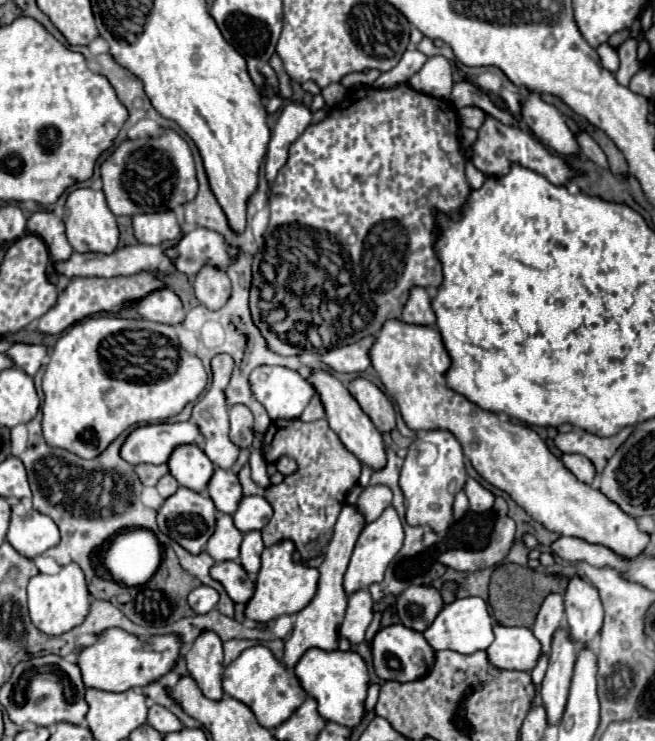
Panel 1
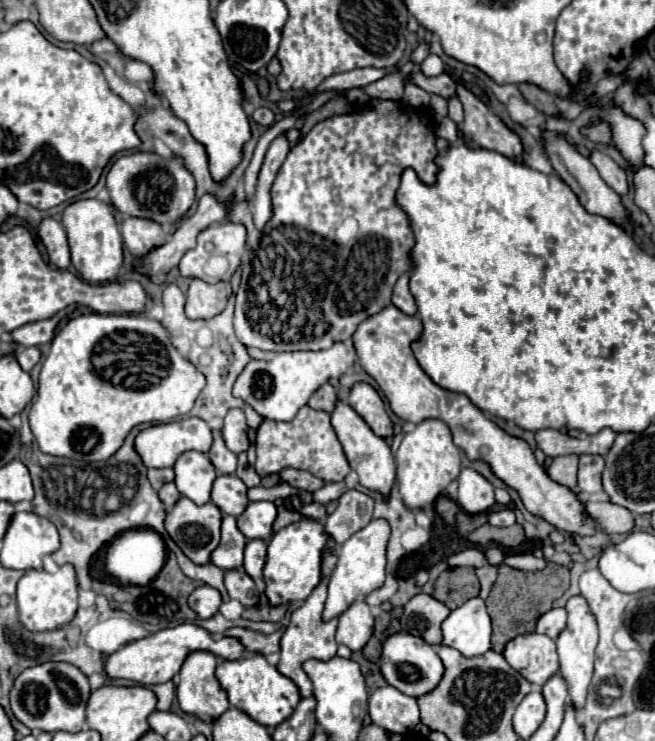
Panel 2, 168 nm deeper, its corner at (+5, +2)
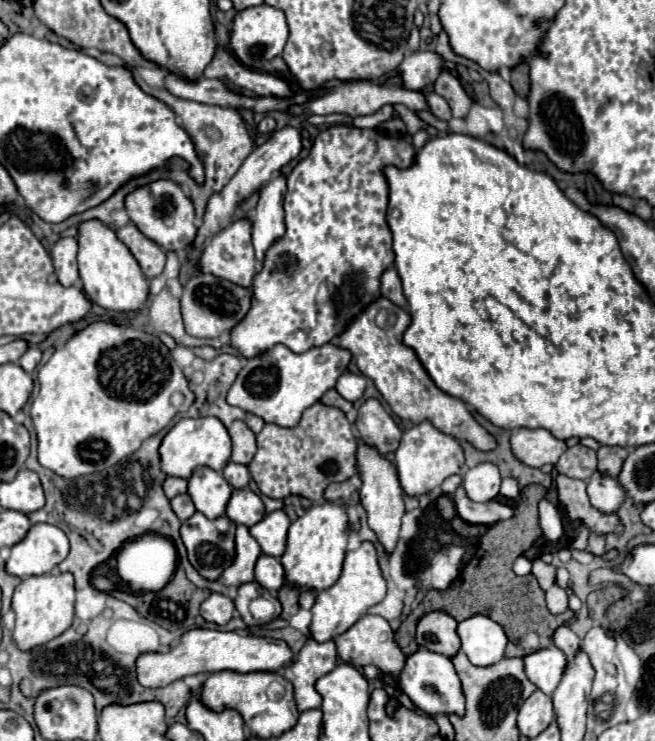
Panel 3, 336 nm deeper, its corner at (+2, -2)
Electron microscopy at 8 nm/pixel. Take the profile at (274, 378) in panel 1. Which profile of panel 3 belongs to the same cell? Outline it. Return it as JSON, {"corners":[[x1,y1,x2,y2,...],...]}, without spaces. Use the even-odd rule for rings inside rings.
{"corners":[[323,344,301,354,295,354,285,346,275,346,265,354,243,360,243,368,227,392,227,402,263,418,265,422,291,428,299,422,305,408,313,406,335,386,337,378,347,370,349,360,351,354,335,344]]}

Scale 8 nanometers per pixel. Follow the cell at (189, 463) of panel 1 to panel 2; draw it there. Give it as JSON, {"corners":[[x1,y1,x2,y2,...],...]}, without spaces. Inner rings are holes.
{"corners":[[190,450,178,456,174,464,174,482,182,496,196,504,206,504,210,500,210,488,216,478,216,468,206,454]]}

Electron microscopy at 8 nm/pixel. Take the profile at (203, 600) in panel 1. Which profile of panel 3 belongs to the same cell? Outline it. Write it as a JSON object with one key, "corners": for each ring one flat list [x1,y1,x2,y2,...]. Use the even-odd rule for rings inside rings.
{"corners":[[211,594,201,604,201,616,207,622,223,626,235,616,235,602,229,596,225,596,225,594]]}

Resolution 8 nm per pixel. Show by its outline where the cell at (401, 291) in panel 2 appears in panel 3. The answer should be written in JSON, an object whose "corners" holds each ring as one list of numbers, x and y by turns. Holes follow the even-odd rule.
{"corners":[[389,266,389,268,383,272,383,276,381,276,381,294,383,294,385,298,389,298,393,304,401,306,401,308,407,306,407,300,405,300,405,296,403,296,403,288,401,288,401,284,399,284,399,276,397,276,397,272,395,272,393,266]]}

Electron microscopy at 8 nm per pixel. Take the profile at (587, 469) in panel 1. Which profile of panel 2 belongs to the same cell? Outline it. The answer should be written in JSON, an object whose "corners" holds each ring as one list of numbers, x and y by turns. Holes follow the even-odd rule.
{"corners":[[580,456,578,464,578,490,582,494,594,494,602,490,600,484,600,472,604,470,604,458,602,456]]}

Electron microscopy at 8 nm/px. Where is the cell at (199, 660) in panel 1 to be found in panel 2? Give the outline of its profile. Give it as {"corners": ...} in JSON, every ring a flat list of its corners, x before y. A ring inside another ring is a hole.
{"corners":[[196,650,188,654,176,678,180,708,204,722,210,722,230,708,230,702,224,696,224,690,218,686,214,672,214,654,206,650]]}

